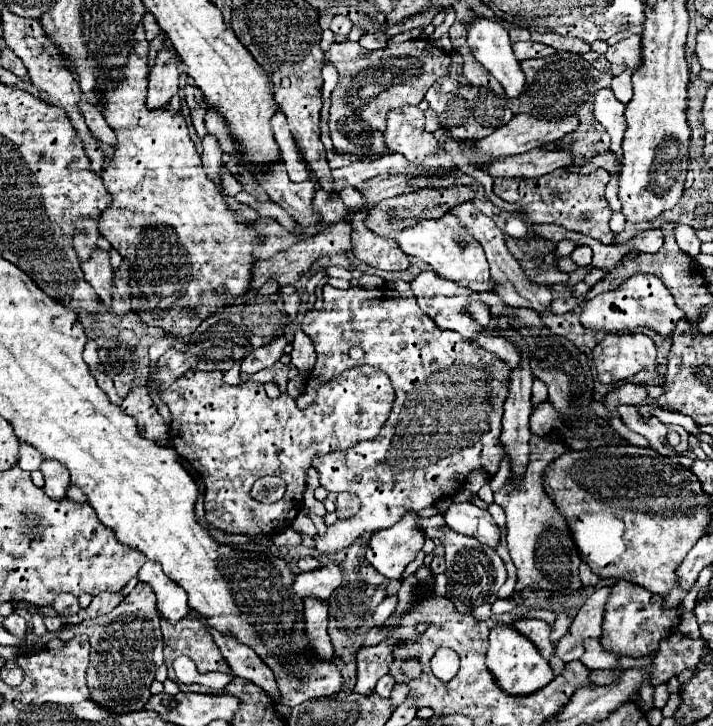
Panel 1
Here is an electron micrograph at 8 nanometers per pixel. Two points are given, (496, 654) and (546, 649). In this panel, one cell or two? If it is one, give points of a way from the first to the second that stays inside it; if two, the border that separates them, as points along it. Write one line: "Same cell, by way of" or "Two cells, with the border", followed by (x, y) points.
Two cells, with the border (510, 625), (521, 635), (527, 637), (539, 650), (539, 653), (549, 660)

